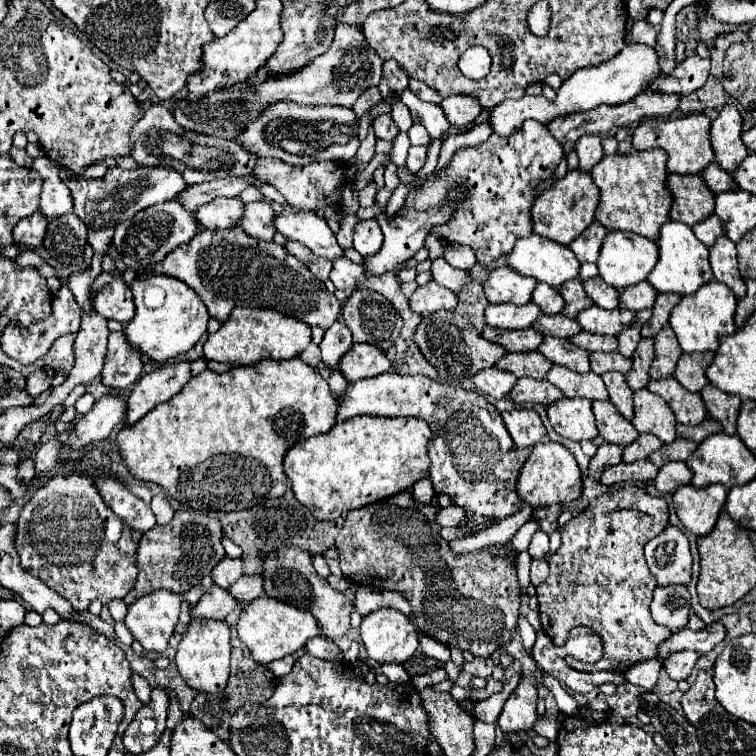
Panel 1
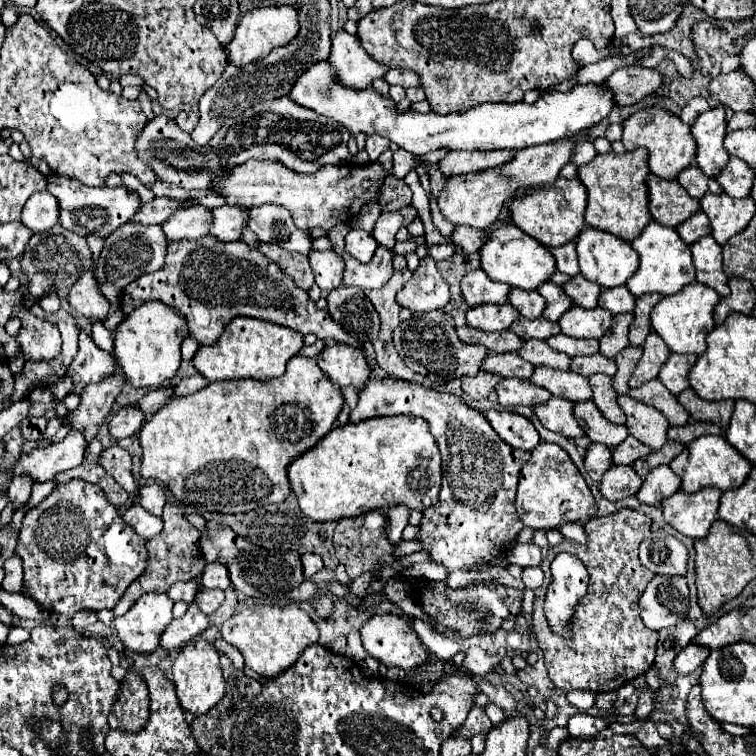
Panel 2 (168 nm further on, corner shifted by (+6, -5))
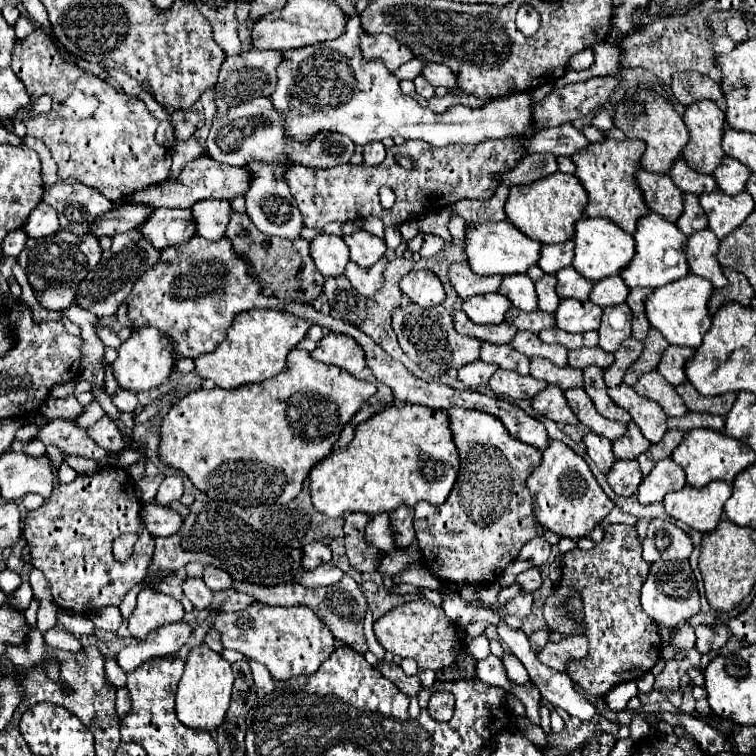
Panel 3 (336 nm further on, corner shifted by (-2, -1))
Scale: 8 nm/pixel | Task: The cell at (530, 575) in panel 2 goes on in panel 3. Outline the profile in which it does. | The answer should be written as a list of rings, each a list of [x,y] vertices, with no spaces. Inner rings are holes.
[[[533,567],[533,569],[525,571],[525,573],[519,573],[515,581],[519,583],[523,593],[533,593],[533,591],[537,591],[541,587],[541,573]]]

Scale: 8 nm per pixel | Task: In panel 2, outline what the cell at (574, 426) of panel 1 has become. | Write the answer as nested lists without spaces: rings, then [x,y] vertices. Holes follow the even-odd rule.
[[[551,397],[547,403],[535,407],[535,415],[541,421],[541,425],[547,427],[549,431],[559,433],[559,435],[563,435],[567,439],[579,439],[585,433],[575,423],[573,407],[575,407],[575,403],[571,403],[569,399]]]

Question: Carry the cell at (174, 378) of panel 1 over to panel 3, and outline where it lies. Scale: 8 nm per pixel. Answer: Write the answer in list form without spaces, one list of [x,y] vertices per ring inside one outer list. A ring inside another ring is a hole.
[[[103,415],[95,425],[91,425],[87,429],[87,435],[91,435],[91,439],[95,439],[95,443],[99,443],[99,447],[103,447],[107,451],[119,453],[125,447],[115,421],[109,419],[107,415]]]

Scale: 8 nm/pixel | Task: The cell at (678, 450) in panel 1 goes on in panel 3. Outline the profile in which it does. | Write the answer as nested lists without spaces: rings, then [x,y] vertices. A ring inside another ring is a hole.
[[[667,431],[667,435],[659,443],[651,445],[643,455],[639,455],[637,461],[639,461],[639,467],[641,467],[643,475],[649,475],[649,471],[653,469],[653,465],[659,459],[671,457],[673,449],[681,443],[681,439],[683,439],[683,431]]]

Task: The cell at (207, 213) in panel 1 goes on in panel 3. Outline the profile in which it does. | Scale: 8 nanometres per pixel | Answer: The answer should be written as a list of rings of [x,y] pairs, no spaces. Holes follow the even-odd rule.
[[[155,209],[143,227],[137,227],[143,237],[155,247],[165,249],[169,245],[185,243],[195,235],[195,223],[189,209]]]

